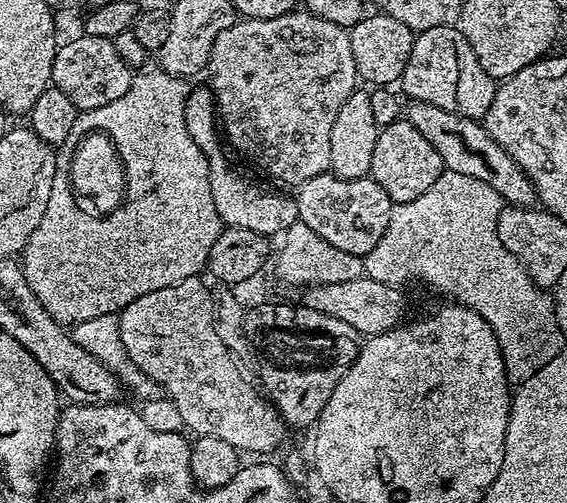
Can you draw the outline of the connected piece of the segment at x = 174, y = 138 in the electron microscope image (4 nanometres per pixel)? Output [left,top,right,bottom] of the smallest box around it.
[22,69,222,325]

